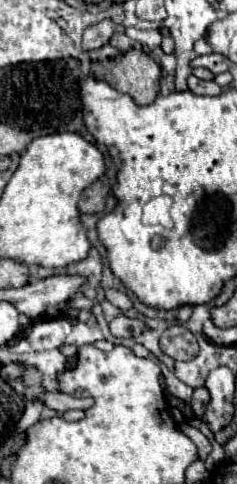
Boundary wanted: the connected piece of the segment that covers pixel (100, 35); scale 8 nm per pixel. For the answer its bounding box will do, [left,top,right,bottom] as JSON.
[83,19,117,51]

